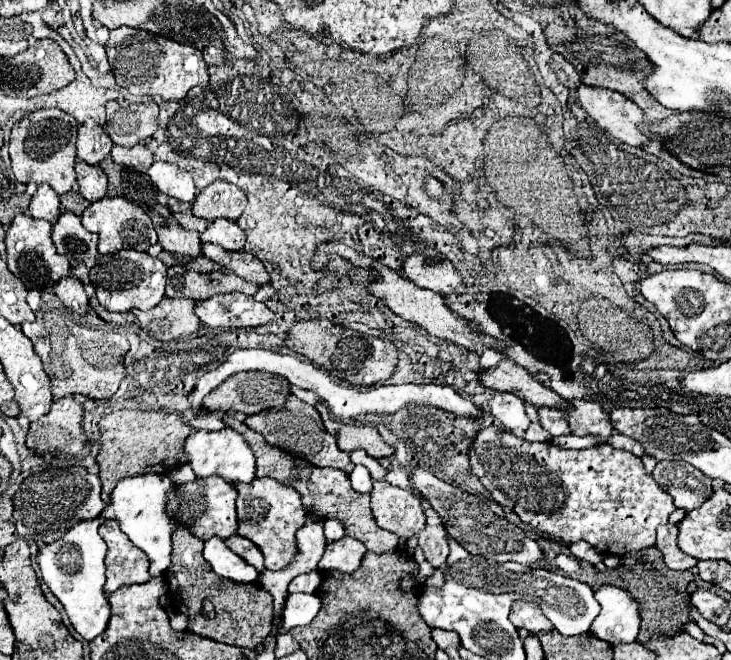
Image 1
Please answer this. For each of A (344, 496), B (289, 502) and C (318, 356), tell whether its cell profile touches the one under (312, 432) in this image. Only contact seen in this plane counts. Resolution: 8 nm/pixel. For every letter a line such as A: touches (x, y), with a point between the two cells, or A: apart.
A: touches (292, 453)
B: apart
C: apart

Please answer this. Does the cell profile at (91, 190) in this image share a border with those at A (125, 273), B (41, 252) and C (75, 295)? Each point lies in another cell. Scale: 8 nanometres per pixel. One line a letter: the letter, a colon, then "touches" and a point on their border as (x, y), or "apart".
A: apart
B: apart
C: apart

